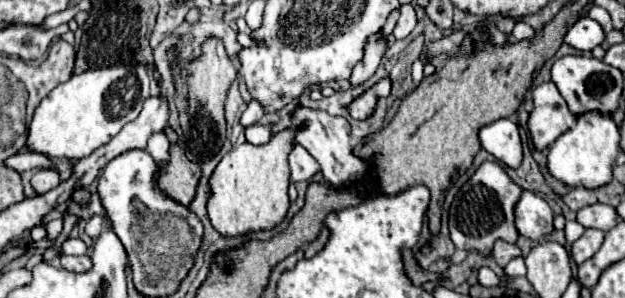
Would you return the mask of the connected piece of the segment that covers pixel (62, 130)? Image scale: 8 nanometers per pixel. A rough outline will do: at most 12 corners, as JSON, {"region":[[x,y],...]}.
{"region":[[144,64],[72,74],[36,108],[28,146],[82,160],[132,122]]}

